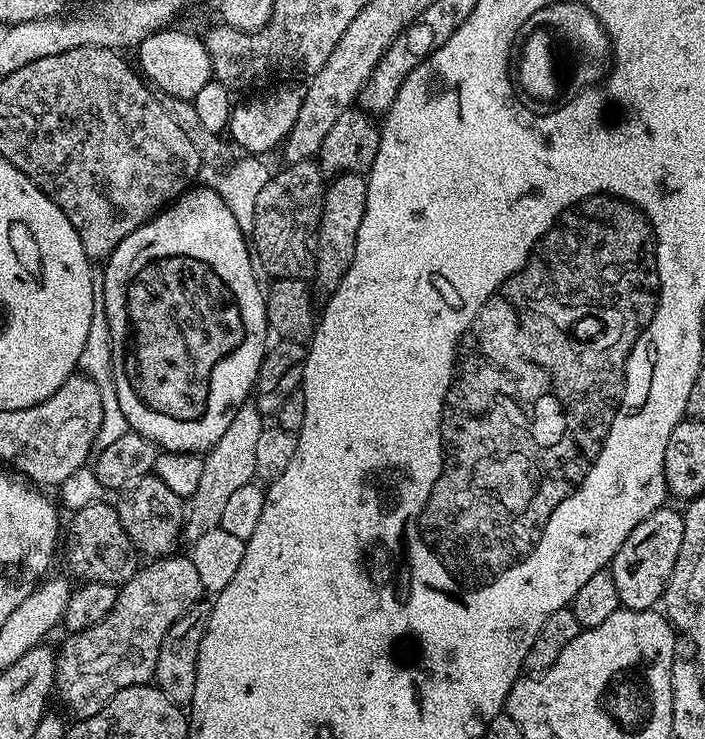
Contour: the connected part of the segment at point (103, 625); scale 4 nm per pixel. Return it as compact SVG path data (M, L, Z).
M173 554L167 558L156 558L148 565L137 567L134 578L119 585L114 602L114 610L98 622L98 626L90 626L81 632L71 633L61 648L56 652L55 695L73 712L73 717L83 718L98 714L118 690L126 690L126 686L147 684L155 677L158 666L158 650L162 650L162 638L166 638L166 630L174 626L174 622L188 608L201 603L205 595L202 581L198 579L198 569L187 555Z

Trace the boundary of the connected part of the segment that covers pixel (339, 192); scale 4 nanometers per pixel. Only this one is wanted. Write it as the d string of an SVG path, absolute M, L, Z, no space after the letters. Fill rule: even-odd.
M341 172L327 181L314 261L314 284L316 280L315 287L320 287L324 294L331 294L339 286L346 270L350 270L350 262L354 262L354 246L358 226L362 226L362 218L366 214L367 197L368 181L361 173Z

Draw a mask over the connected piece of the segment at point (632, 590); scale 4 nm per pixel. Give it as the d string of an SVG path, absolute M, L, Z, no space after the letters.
M671 506L654 510L650 518L636 521L632 533L622 542L613 558L610 571L614 586L618 586L621 605L634 610L655 609L661 603L668 580L672 577L674 562L678 562L678 550L682 550L684 517Z

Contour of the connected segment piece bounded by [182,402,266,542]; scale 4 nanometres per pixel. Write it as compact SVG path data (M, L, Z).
M249 402L240 407L238 414L234 414L230 426L214 446L208 449L202 466L202 479L198 490L187 497L184 513L184 527L182 536L185 541L191 542L202 538L211 528L219 528L222 510L226 502L242 486L253 483L257 479L256 456L258 438L266 426L266 417L257 410L255 403Z

